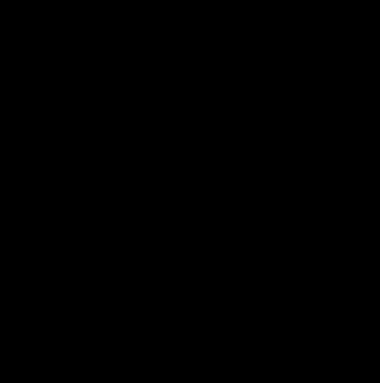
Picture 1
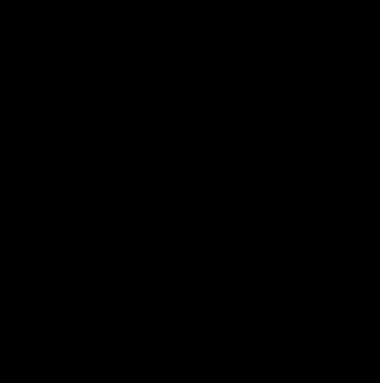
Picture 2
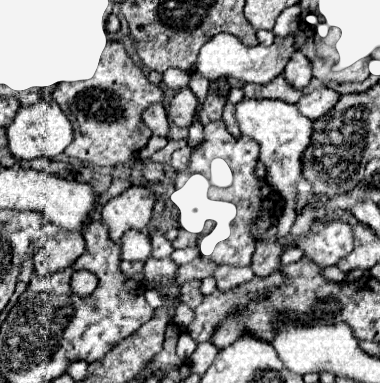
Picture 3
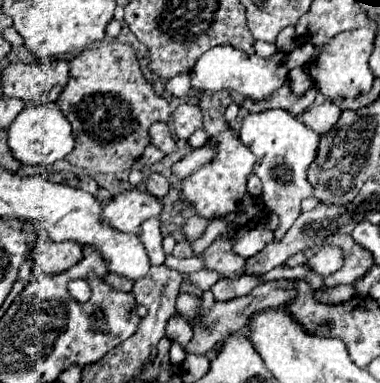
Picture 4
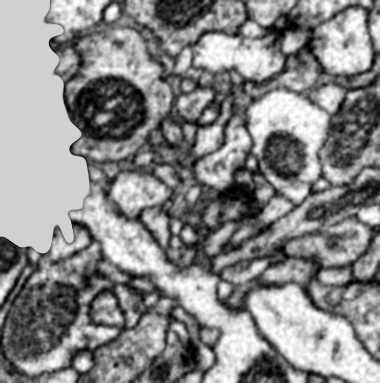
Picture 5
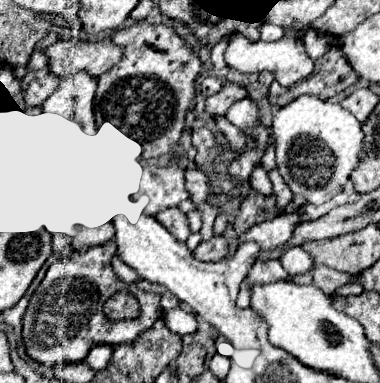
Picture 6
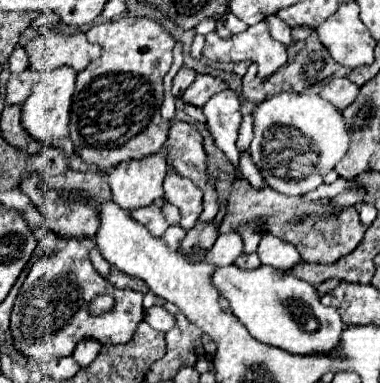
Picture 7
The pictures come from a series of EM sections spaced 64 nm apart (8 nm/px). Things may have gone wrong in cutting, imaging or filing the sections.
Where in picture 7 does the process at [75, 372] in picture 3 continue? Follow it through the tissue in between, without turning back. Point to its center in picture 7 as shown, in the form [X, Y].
[87, 351]

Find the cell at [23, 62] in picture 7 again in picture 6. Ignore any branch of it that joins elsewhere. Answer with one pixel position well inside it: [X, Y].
[39, 60]

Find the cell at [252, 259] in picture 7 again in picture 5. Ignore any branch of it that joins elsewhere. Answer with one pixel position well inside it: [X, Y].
[243, 272]

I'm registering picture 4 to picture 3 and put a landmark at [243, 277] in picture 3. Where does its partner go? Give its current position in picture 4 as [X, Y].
[236, 292]

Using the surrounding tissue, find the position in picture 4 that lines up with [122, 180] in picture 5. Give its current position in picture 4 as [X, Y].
[118, 191]

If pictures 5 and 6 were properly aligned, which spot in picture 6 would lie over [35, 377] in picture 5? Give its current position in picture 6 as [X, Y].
[50, 374]

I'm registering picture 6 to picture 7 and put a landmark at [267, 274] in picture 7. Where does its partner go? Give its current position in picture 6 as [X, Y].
[286, 280]

